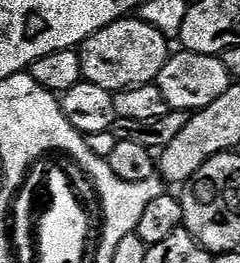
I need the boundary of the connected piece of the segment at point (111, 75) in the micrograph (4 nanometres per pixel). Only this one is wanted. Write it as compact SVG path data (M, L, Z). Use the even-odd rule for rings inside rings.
M127 16L100 28L100 32L88 36L88 40L84 40L81 46L77 47L77 52L80 56L83 79L92 84L100 84L100 88L108 88L111 92L117 92L157 83L160 72L172 53L170 46L168 39L151 24L142 22L137 16Z

